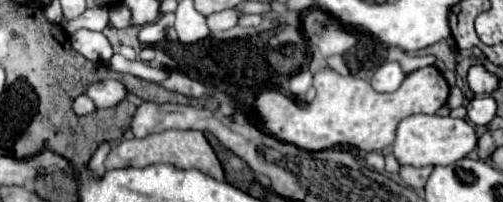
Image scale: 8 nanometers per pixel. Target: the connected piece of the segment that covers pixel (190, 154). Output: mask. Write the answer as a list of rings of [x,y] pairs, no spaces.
[[[161,131],[161,133],[153,133],[149,137],[143,137],[143,139],[135,139],[135,137],[123,139],[119,145],[115,145],[109,151],[109,155],[105,159],[105,169],[145,167],[145,165],[153,165],[153,163],[171,163],[179,169],[199,169],[217,181],[225,181],[223,167],[201,131]]]

